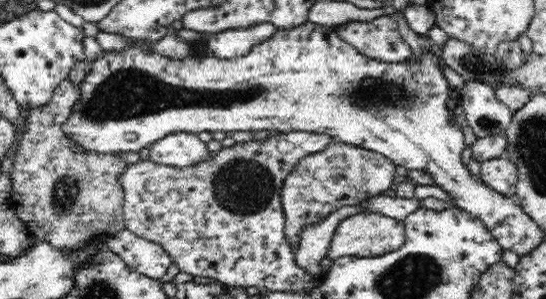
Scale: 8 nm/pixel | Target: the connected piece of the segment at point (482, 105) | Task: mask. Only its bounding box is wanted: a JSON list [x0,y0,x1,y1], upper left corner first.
[459,82,513,138]

